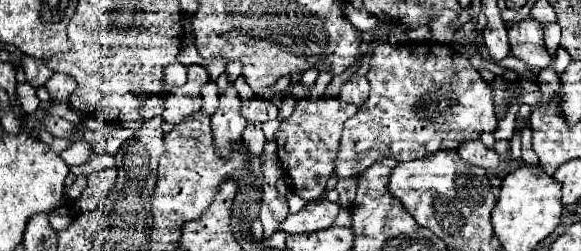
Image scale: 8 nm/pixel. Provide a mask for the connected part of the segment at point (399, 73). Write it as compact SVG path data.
M383 43L375 49L371 69L367 73L371 93L359 107L357 115L346 121L335 161L337 177L361 175L371 163L393 157L401 161L421 159L423 155L435 155L435 151L457 149L467 139L479 139L483 133L493 133L497 119L493 111L493 89L471 67L471 63L457 53L455 47L439 43Z

